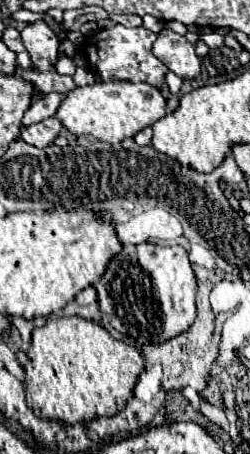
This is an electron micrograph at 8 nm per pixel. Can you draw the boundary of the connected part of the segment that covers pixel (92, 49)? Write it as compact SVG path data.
M115 25L113 29L101 29L89 37L83 39L81 51L91 63L91 71L101 77L101 81L111 79L127 79L127 81L145 81L155 87L163 87L163 75L167 73L167 67L151 55L151 45L155 41L155 33L147 31L145 27L123 27Z

